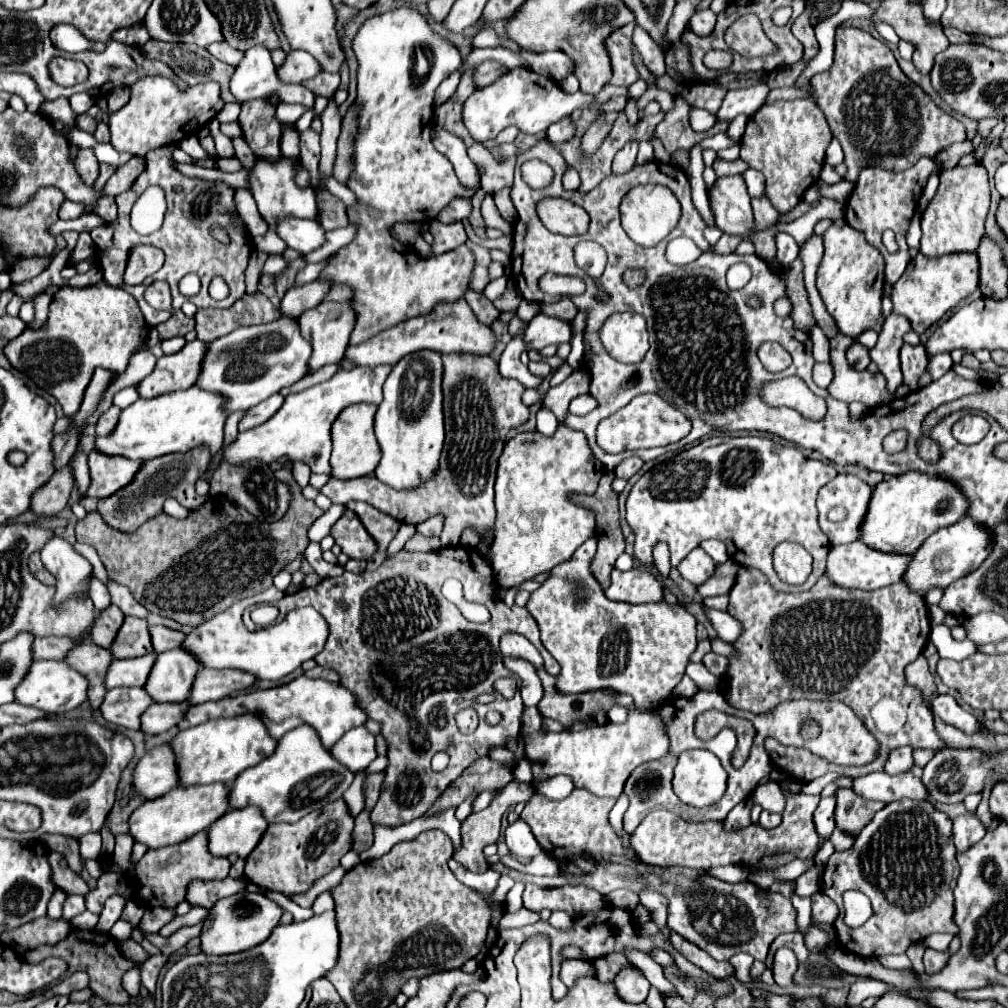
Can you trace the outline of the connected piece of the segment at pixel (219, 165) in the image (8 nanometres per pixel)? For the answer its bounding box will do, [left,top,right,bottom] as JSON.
[214,158,240,172]

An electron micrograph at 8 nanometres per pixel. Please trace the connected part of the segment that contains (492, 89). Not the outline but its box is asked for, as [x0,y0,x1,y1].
[464,68,594,142]

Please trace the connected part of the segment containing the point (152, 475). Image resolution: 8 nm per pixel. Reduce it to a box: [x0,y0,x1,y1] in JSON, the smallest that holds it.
[98,446,212,532]

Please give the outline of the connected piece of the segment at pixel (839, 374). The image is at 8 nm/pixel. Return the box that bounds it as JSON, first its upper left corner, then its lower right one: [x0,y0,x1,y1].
[828,333,895,409]

